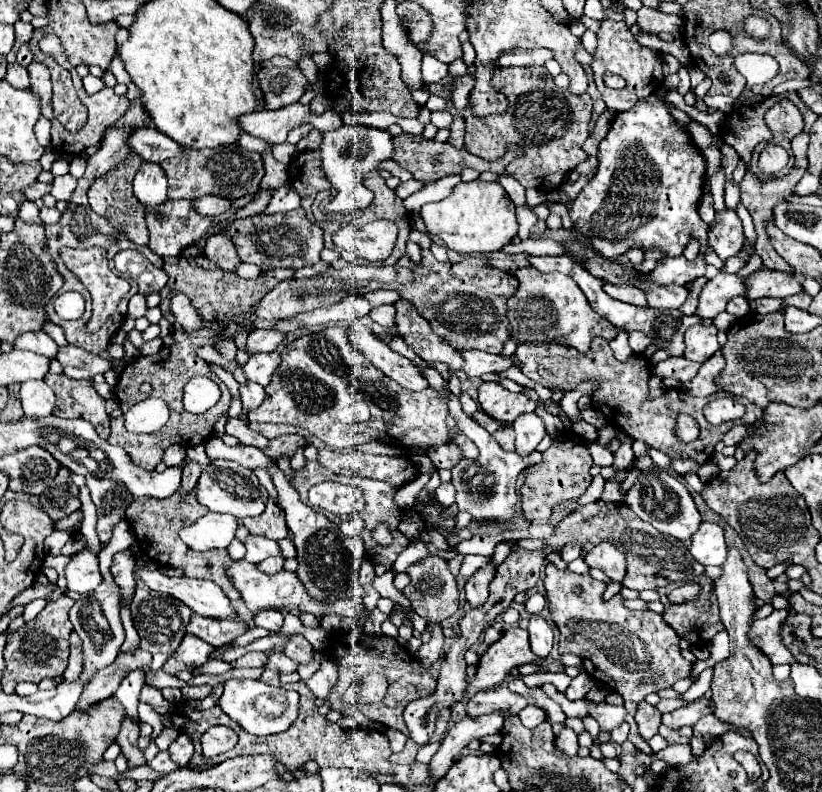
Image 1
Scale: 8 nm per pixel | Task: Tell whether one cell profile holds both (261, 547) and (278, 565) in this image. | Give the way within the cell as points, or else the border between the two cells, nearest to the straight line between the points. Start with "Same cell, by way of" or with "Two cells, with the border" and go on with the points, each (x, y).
Two cells, with the border (257, 564), (273, 556), (282, 556)

